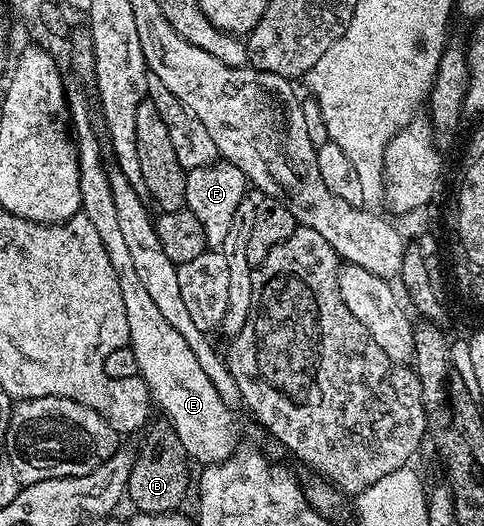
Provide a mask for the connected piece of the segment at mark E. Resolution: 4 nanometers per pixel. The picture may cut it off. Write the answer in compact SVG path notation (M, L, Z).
M73 91L68 93L67 108L75 129L81 206L84 215L95 226L107 250L107 258L111 258L111 266L117 275L119 290L123 294L123 310L127 310L128 347L132 348L135 358L139 358L139 375L149 388L152 403L161 407L162 414L166 416L162 417L175 430L179 442L183 442L183 450L190 461L197 463L198 460L198 465L204 466L228 460L239 447L233 412L225 405L228 404L226 397L221 396L219 390L215 390L211 378L207 378L199 358L195 358L195 350L191 350L183 334L179 334L179 330L175 330L167 322L167 318L159 314L159 306L155 306L155 301L147 295L143 282L139 282L139 274L135 274L134 262L115 218L115 202L111 199L107 164L101 161L101 144L93 133L89 108L85 105L84 98Z

